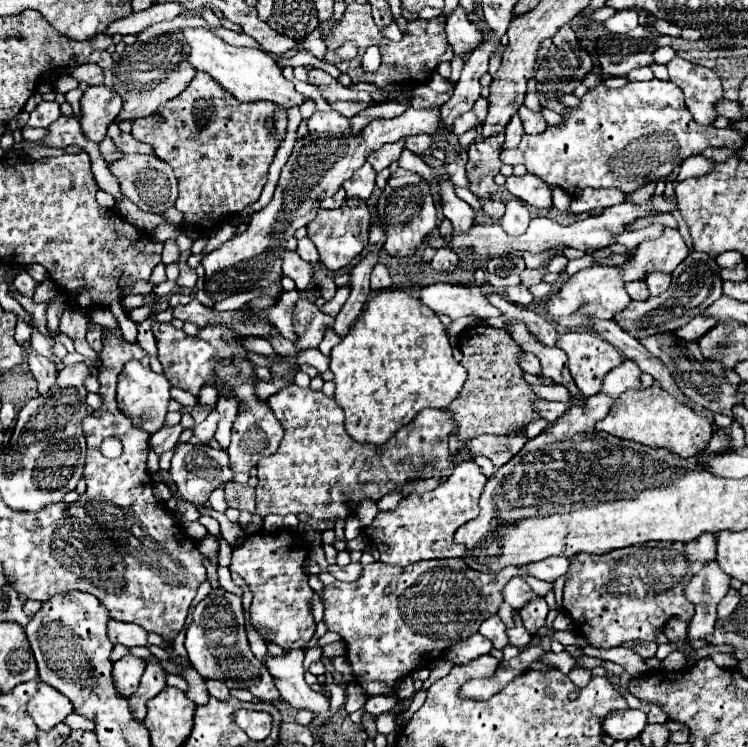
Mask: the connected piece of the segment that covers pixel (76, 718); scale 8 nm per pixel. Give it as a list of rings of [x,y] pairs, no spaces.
[[[70,713],[70,715],[64,719],[64,723],[66,723],[70,729],[84,729],[84,731],[92,731],[92,729],[94,729],[94,723],[88,721],[88,719],[84,719],[84,717],[80,717],[78,713]]]

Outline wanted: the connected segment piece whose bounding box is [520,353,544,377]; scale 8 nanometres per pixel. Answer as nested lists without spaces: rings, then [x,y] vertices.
[[[526,353],[526,357],[520,361],[520,365],[524,367],[524,371],[526,371],[526,373],[530,373],[530,375],[536,375],[536,377],[544,377],[544,375],[542,375],[542,367],[540,367],[540,361],[538,361],[538,357],[534,357],[534,355]]]

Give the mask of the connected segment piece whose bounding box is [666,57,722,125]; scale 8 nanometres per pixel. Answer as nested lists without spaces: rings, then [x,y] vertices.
[[[674,57],[668,65],[670,81],[674,81],[686,97],[686,107],[698,125],[712,125],[718,117],[716,103],[722,99],[720,77],[702,65]]]

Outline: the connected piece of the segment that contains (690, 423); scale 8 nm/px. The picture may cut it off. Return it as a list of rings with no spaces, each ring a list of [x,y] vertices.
[[[652,385],[648,389],[630,389],[622,393],[610,411],[610,417],[598,421],[596,429],[648,447],[664,447],[680,457],[698,455],[714,433],[714,425],[708,421],[708,417],[702,415],[698,407],[676,401],[668,391],[660,389],[660,385]]]

